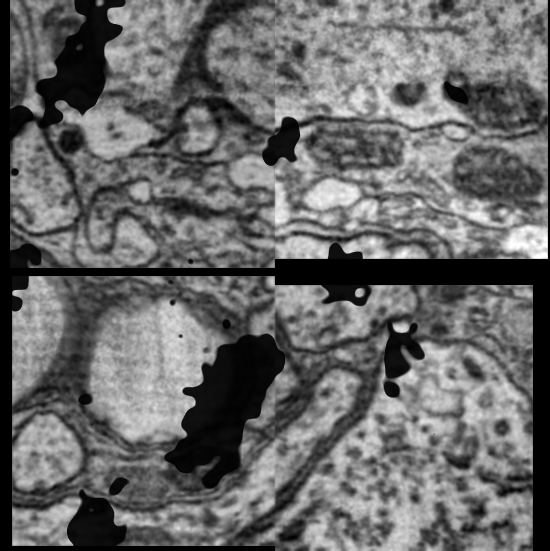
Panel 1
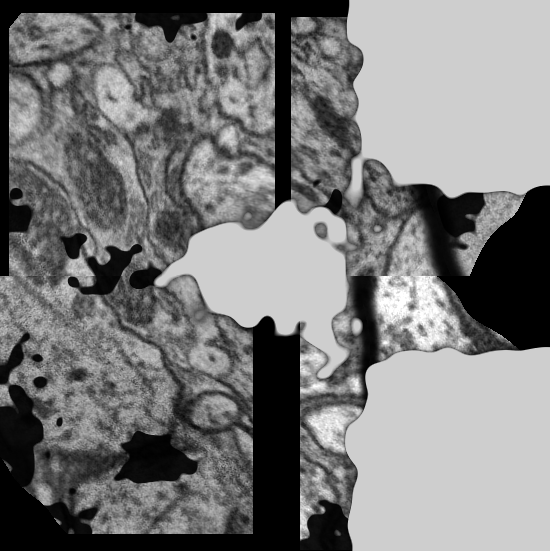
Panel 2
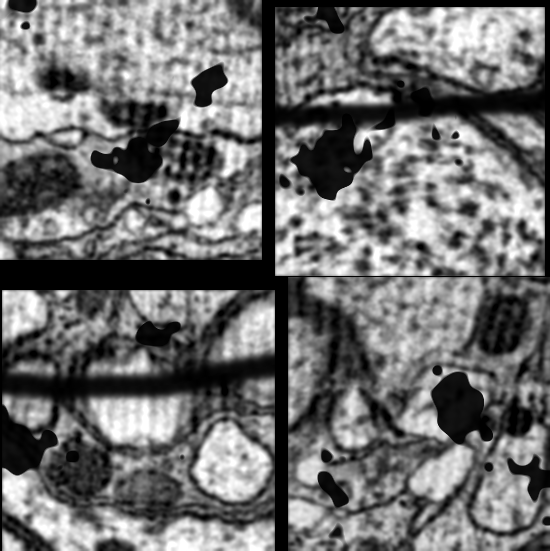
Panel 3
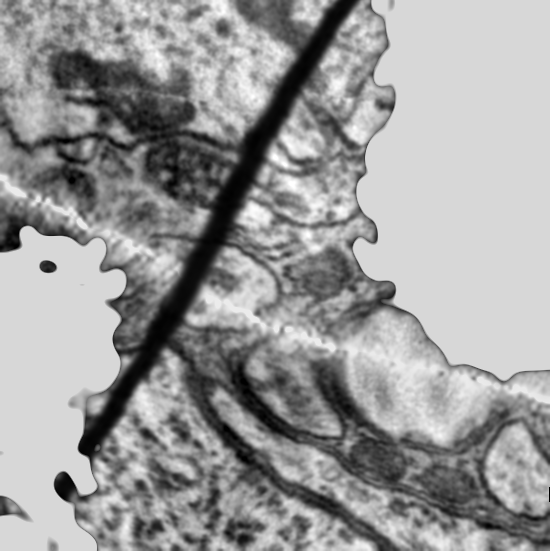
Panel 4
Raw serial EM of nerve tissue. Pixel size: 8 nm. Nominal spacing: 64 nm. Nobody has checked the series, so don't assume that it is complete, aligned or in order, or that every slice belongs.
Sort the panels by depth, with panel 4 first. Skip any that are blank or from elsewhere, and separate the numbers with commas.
4, 3, 1, 2

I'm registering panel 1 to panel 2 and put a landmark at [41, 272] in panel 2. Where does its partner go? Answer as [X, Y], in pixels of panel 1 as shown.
[455, 78]

